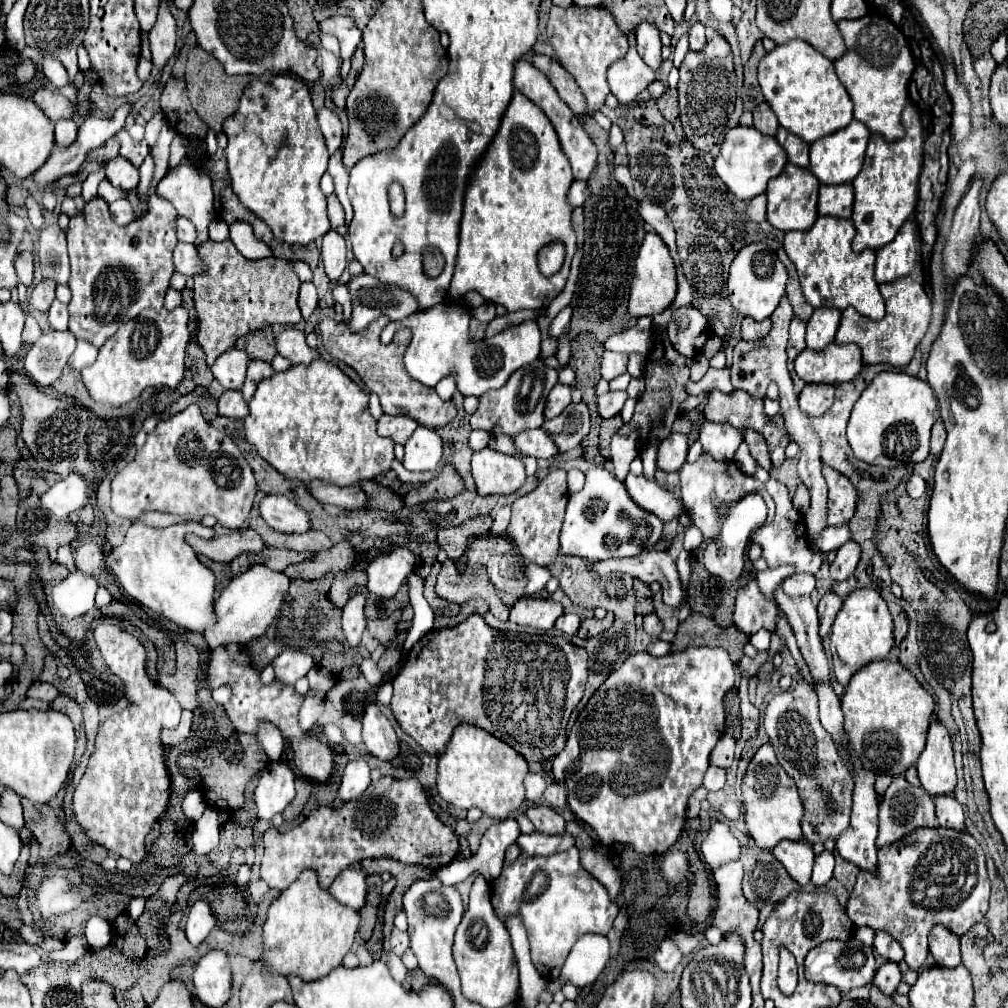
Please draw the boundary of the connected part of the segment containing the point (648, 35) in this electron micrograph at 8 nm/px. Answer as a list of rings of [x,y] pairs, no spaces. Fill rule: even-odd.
[[[641,21],[641,25],[637,25],[635,29],[637,35],[637,53],[639,57],[653,69],[659,71],[663,59],[661,59],[661,37],[659,37],[659,29],[649,23],[649,21]]]

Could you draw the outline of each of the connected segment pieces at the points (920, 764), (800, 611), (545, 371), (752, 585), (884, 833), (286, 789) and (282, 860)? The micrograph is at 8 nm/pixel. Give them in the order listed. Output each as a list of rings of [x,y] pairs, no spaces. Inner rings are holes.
[[[931,721],[929,725],[927,745],[917,761],[917,771],[921,787],[931,797],[951,795],[957,785],[951,735],[939,721]]]
[[[781,583],[775,589],[775,601],[779,603],[779,607],[783,609],[783,613],[787,615],[787,621],[795,633],[797,645],[805,657],[805,661],[809,663],[809,669],[813,673],[815,681],[827,679],[829,681],[829,665],[827,665],[827,657],[823,651],[823,643],[819,639],[817,633],[817,609],[811,601],[811,597],[789,597],[783,589]]]
[[[533,361],[517,369],[501,389],[493,389],[479,397],[479,407],[471,415],[471,427],[489,431],[491,435],[507,433],[519,435],[527,429],[537,429],[543,425],[543,407],[549,391],[557,383],[557,371],[547,367],[543,361]]]
[[[757,579],[749,581],[745,587],[737,591],[733,621],[739,631],[743,631],[745,635],[753,635],[759,629],[767,629],[773,633],[777,619],[779,607],[773,599],[763,595],[763,591],[757,585]]]
[[[903,775],[901,777],[895,777],[893,783],[889,785],[887,793],[883,795],[881,803],[879,803],[879,835],[877,835],[877,847],[893,845],[893,843],[901,841],[905,835],[911,835],[915,829],[921,829],[921,827],[937,827],[933,799],[921,787],[909,785]]]
[[[282,761],[269,763],[259,777],[255,789],[255,803],[259,819],[269,821],[275,813],[281,813],[295,797],[295,775]]]
[[[381,777],[375,787],[371,785],[361,799],[355,801],[347,801],[341,803],[339,807],[317,807],[301,825],[297,825],[295,829],[287,831],[287,833],[279,833],[277,829],[269,829],[265,833],[265,853],[263,853],[263,863],[261,863],[261,877],[267,881],[269,887],[285,891],[299,875],[303,869],[311,867],[317,871],[319,881],[323,885],[323,889],[329,889],[331,883],[335,881],[335,877],[349,865],[359,863],[361,859],[395,859],[401,861],[405,865],[423,865],[429,869],[439,869],[439,865],[447,865],[455,859],[459,849],[457,843],[457,835],[453,833],[453,829],[445,823],[441,823],[427,801],[425,789],[419,785],[417,779],[389,779],[389,777]],[[421,823],[439,823],[439,827],[421,827]]]

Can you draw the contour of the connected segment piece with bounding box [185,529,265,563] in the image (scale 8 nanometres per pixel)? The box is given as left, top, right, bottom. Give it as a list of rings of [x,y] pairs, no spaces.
[[[253,529],[229,531],[211,541],[199,539],[195,535],[187,535],[185,541],[193,547],[195,553],[201,553],[207,559],[219,563],[231,563],[241,553],[259,553],[265,547],[259,533],[255,533]]]

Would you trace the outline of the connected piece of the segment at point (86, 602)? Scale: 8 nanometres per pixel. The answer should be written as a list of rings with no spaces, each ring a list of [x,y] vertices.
[[[81,571],[69,573],[65,581],[61,581],[57,587],[53,587],[51,597],[55,607],[61,611],[65,619],[85,615],[95,607],[95,593],[97,593],[97,581],[89,575],[83,575]]]

